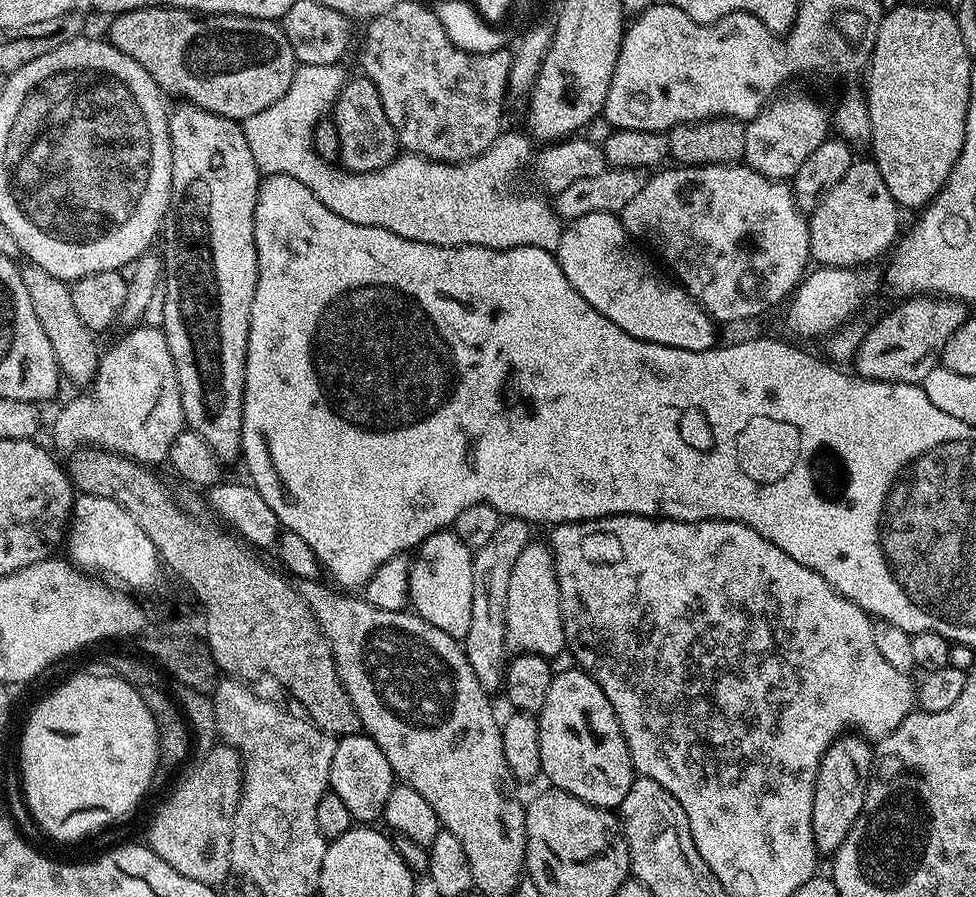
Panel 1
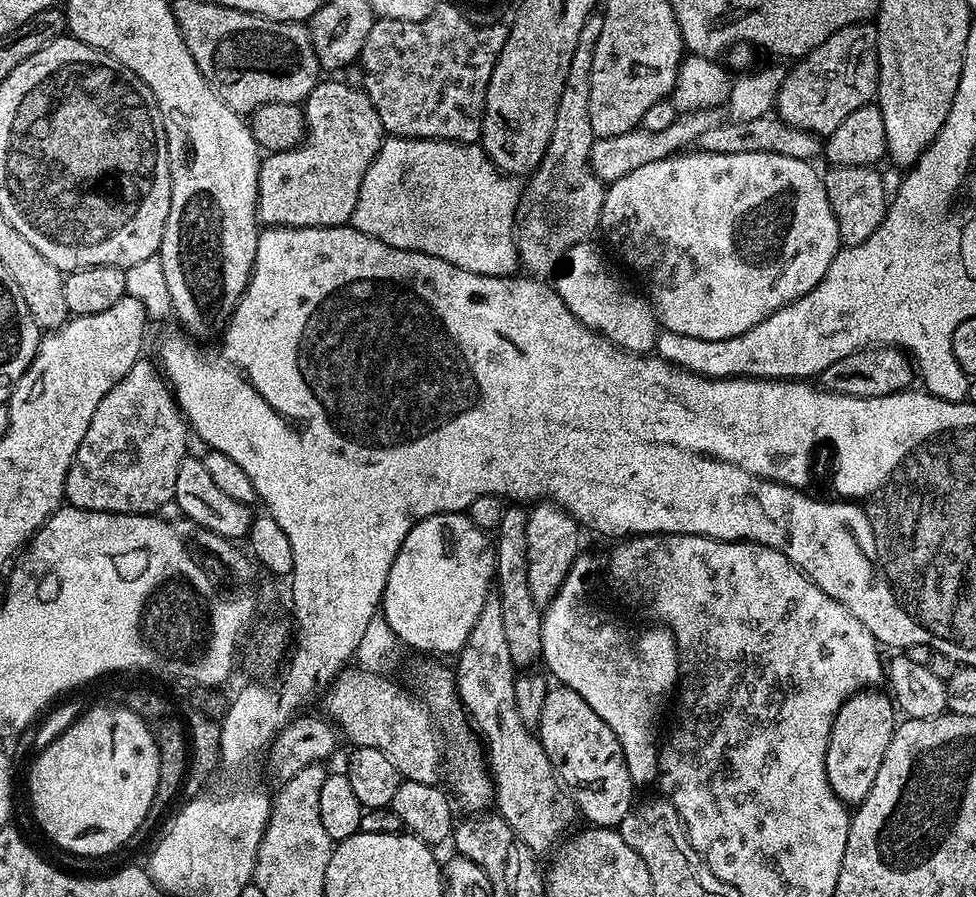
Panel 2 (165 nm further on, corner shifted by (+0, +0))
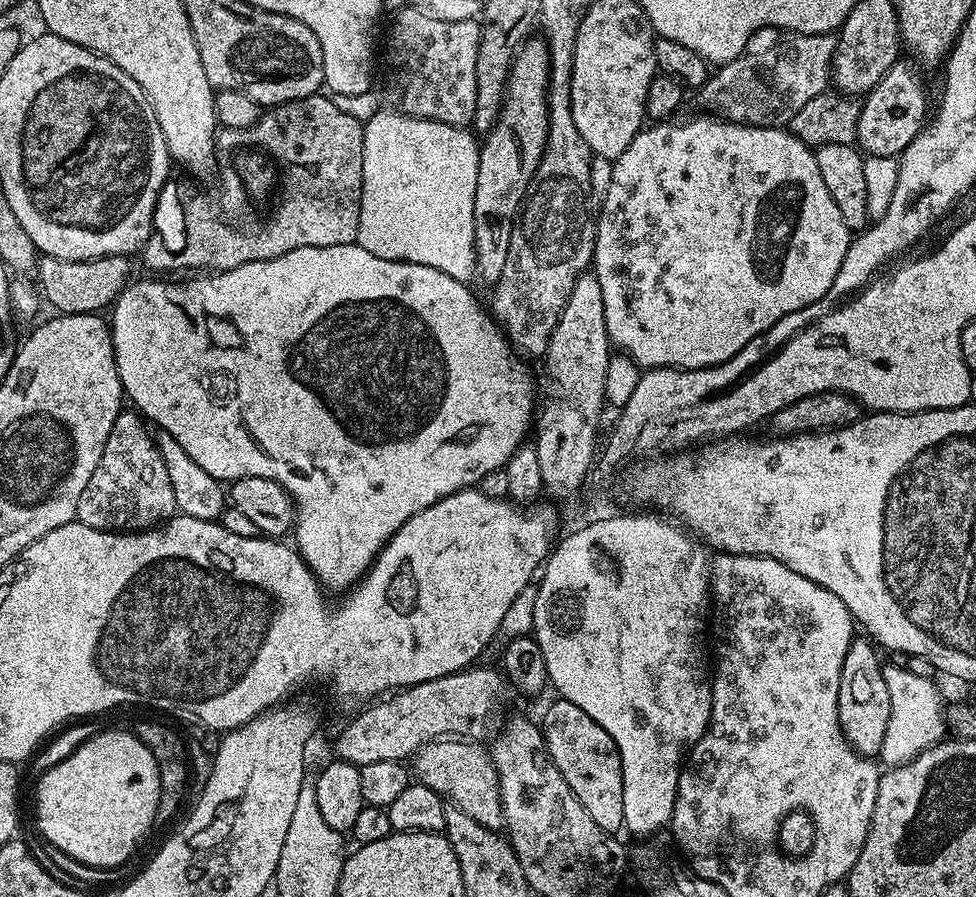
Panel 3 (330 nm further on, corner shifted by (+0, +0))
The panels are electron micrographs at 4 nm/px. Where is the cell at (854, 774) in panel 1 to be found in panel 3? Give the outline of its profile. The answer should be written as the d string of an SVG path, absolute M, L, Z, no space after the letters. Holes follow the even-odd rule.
M853 638L842 662L838 686L838 722L842 734L848 739L848 745L861 756L872 758L879 753L882 738L886 738L886 726L890 722L890 690L886 690L877 645L871 639L863 639Z

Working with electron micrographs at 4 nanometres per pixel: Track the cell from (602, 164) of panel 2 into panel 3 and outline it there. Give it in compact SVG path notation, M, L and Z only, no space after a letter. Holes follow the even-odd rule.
M831 32L801 36L799 34L785 35L785 40L777 42L773 48L760 52L756 57L751 54L739 56L737 60L717 67L709 75L706 83L698 89L701 109L715 114L736 124L753 124L759 128L778 128L788 126L794 114L810 102L818 94L829 91L832 78L832 59L836 53L836 36Z

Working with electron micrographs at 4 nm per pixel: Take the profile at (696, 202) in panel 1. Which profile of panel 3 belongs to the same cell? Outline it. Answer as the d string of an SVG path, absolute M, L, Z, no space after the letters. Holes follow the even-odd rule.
M715 114L700 115L704 116L696 116L693 120L684 120L681 124L676 124L677 122L656 122L639 132L634 138L634 142L630 142L630 146L626 146L626 150L622 150L619 158L611 161L612 173L608 176L608 189L604 192L604 201L601 202L600 208L598 204L598 215L595 217L596 245L592 251L591 267L598 278L598 286L602 286L602 302L604 303L608 339L615 347L617 344L620 347L617 349L623 355L631 358L636 367L641 370L649 368L709 368L734 358L734 354L738 354L738 350L742 350L742 346L746 346L746 342L750 342L754 337L768 332L770 326L774 326L774 322L786 318L786 314L794 314L798 310L802 310L822 299L826 294L826 290L830 290L830 286L834 286L834 278L838 278L838 270L842 270L846 250L852 245L854 239L853 233L846 226L846 222L842 222L842 214L838 211L834 198L830 198L830 190L826 190L826 182L822 182L822 173L818 171L815 151L799 140L795 134L783 127L759 128L753 124L736 124L733 120L723 119Z

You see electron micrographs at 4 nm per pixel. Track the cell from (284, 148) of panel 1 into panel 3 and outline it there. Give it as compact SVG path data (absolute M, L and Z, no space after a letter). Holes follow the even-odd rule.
M399 110L388 111L392 112L375 112L364 124L362 198L356 243L378 258L434 266L434 270L442 270L442 274L450 274L450 278L471 281L476 274L474 190L481 145L468 128L406 116Z

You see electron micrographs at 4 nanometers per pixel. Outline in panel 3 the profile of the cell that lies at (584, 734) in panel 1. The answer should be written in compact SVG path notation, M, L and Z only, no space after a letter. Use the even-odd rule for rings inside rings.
M563 698L556 701L544 712L542 719L544 746L548 749L548 757L558 766L562 778L566 778L566 786L582 802L586 814L602 826L609 834L616 834L624 828L622 814L622 770L618 746L614 746L614 738L586 714L586 710L578 710L574 702Z

